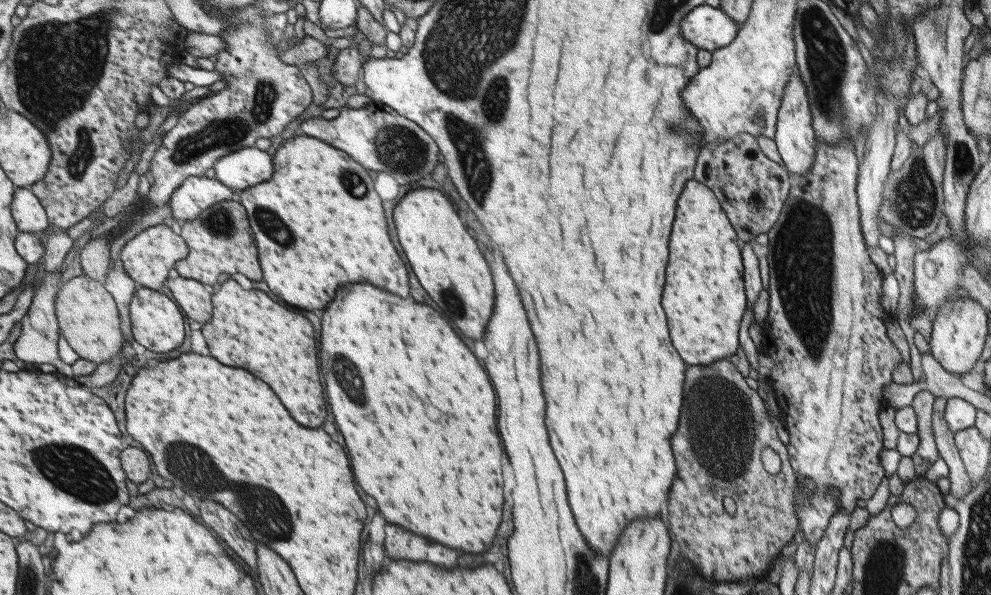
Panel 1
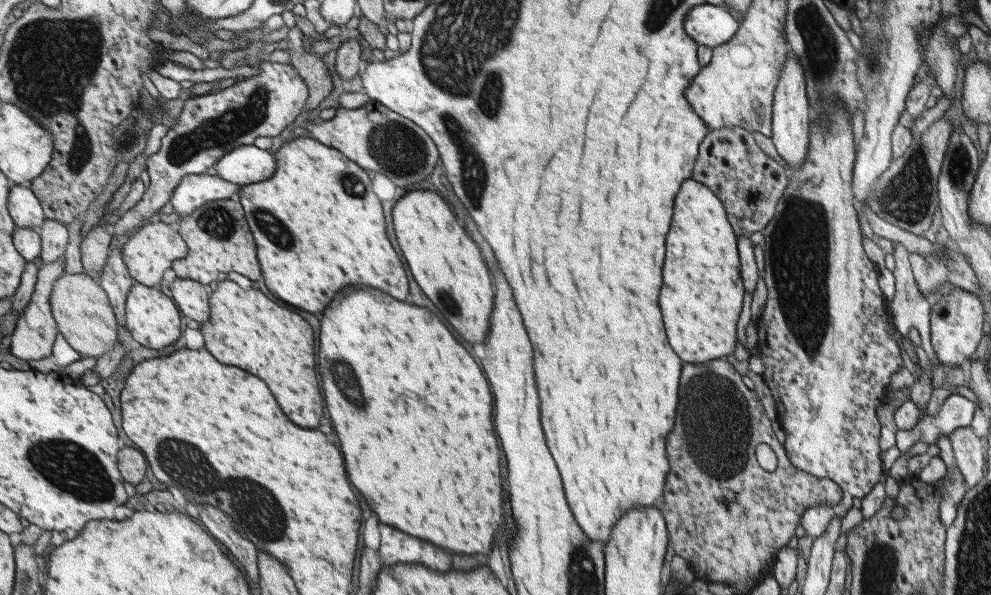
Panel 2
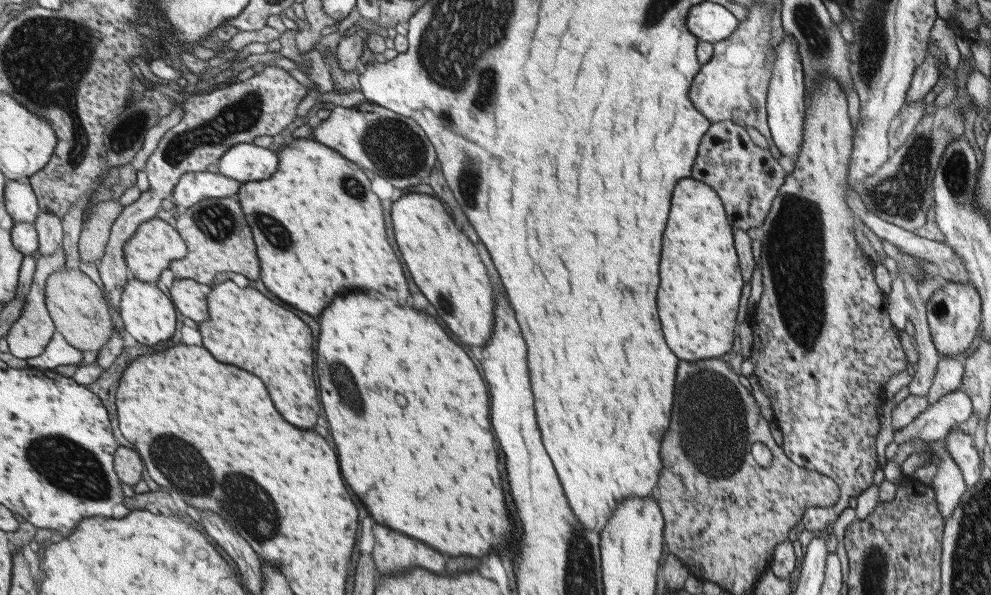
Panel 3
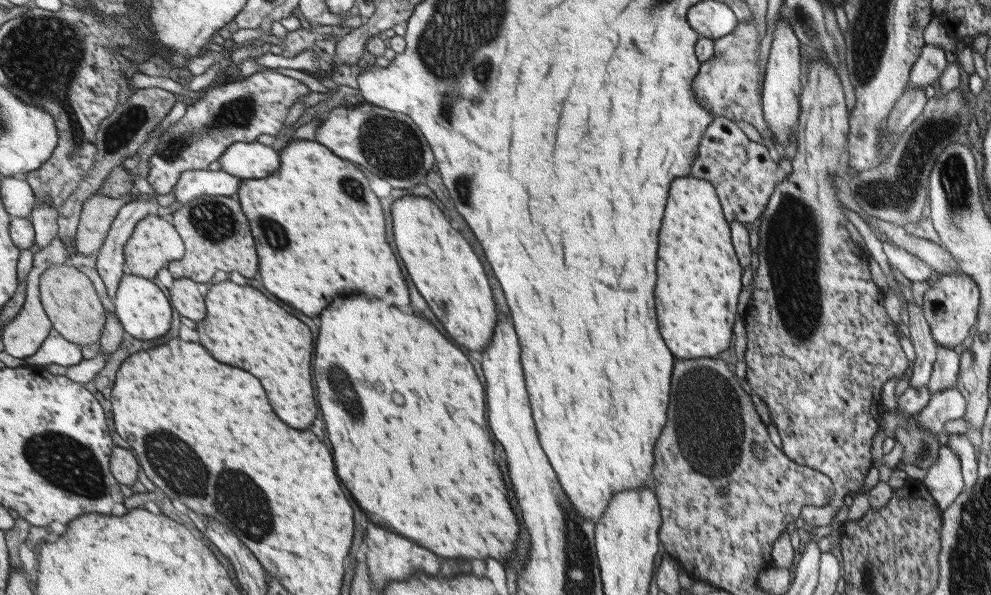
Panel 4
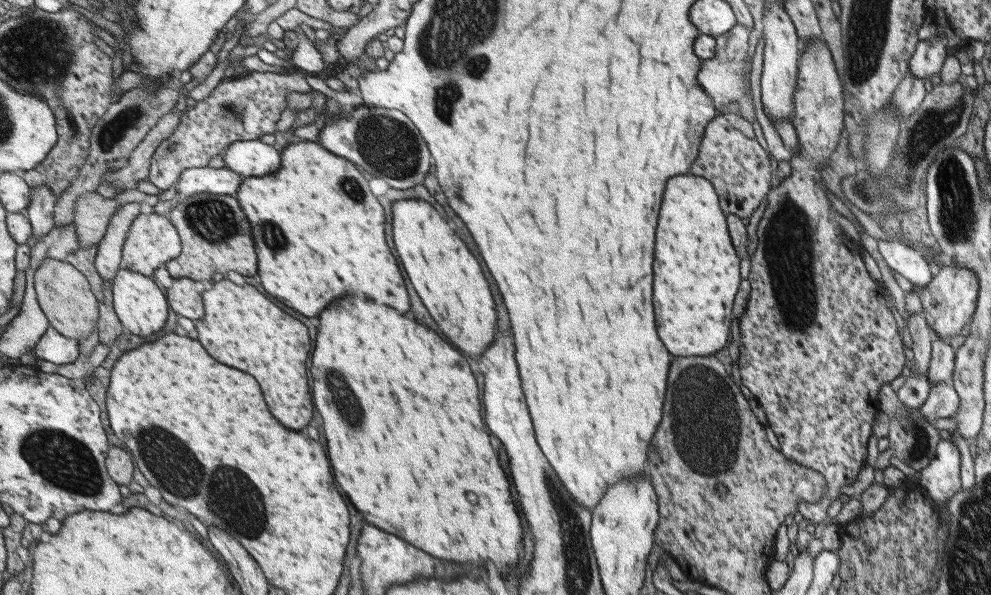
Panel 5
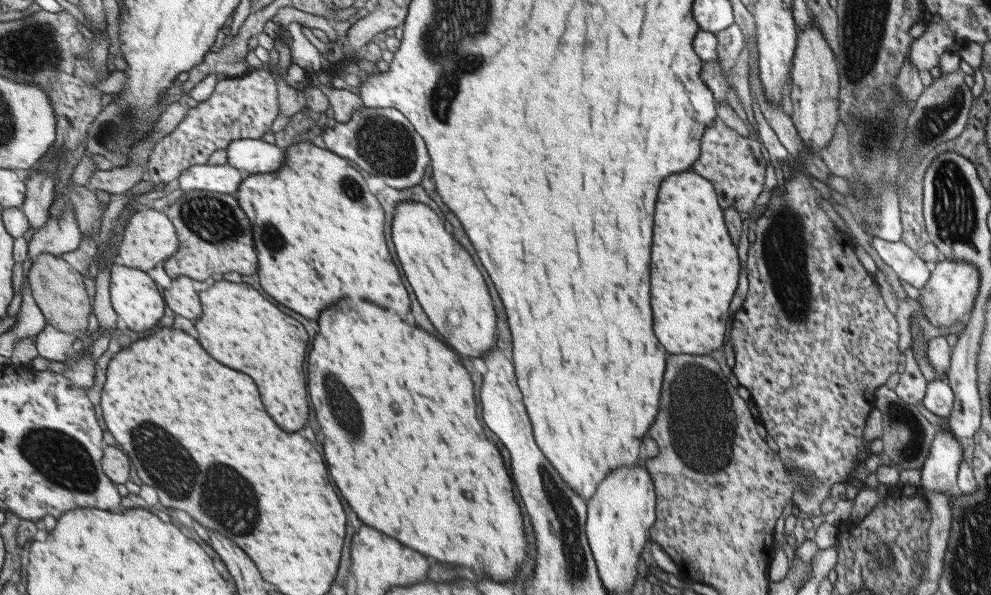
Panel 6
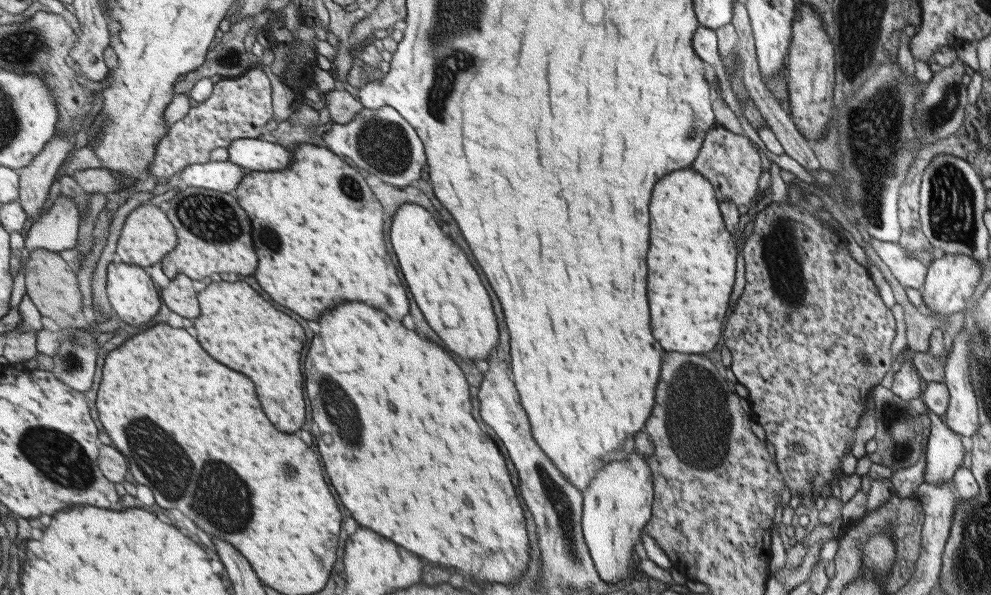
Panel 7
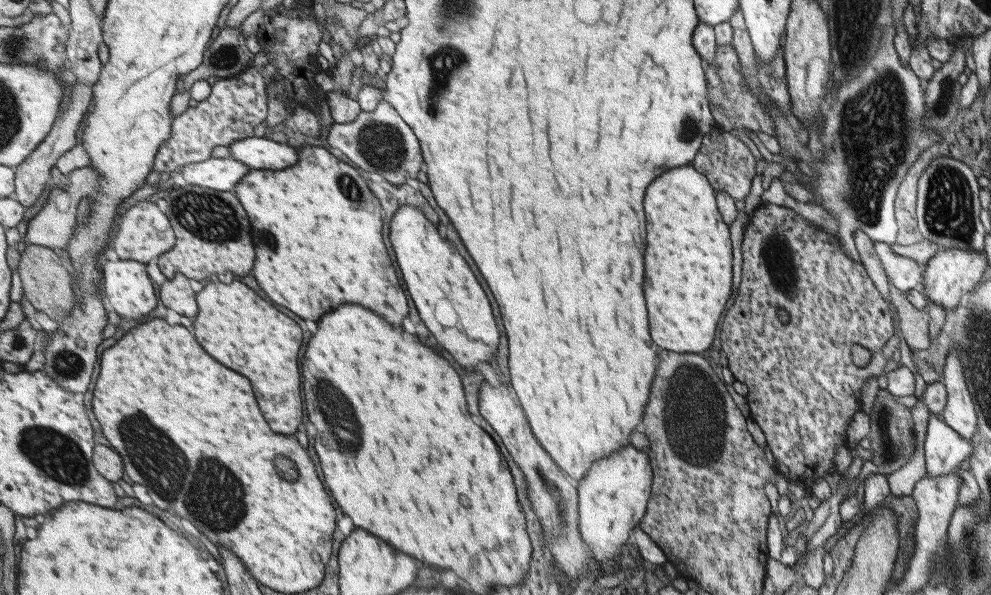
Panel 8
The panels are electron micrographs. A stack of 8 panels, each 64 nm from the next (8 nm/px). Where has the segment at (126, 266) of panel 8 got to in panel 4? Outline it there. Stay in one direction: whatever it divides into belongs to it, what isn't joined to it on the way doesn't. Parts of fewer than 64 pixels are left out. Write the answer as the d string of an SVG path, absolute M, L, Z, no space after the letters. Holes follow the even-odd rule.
M129 272L124 274L117 300L114 300L114 306L126 332L139 340L157 340L157 338L163 338L171 330L173 305L165 296L165 292L152 280L135 276Z

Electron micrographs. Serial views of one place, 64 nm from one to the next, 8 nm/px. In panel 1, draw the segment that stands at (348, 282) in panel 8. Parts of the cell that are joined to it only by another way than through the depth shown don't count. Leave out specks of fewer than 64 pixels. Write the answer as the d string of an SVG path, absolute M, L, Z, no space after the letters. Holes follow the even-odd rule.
M299 133L284 142L287 144L275 154L275 180L239 192L240 203L245 204L251 216L255 240L259 240L265 282L271 286L271 290L289 304L305 306L305 310L327 308L327 304L335 298L335 292L347 282L375 284L377 288L387 288L387 292L395 292L397 296L405 298L409 294L407 268L401 262L395 246L391 246L381 200L375 194L373 180L367 176L367 172L347 152L312 136ZM347 172L355 172L365 186L363 183L357 185L356 177L355 183L347 180Z

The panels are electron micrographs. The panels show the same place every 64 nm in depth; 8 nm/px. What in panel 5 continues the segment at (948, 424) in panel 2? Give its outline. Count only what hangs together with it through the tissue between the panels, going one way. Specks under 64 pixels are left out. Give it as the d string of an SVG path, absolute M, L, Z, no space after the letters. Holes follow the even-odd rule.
M943 382L931 384L925 402L918 408L921 416L932 423L937 418L951 418L957 412L960 398L952 385Z

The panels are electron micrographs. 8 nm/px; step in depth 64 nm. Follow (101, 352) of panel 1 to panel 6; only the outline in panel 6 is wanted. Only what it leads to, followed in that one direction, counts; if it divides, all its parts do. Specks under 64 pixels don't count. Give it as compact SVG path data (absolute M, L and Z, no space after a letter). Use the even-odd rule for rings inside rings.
M44 252L33 261L27 278L33 296L48 322L55 324L61 330L75 332L82 337L89 326L87 318L94 314L94 304L91 304L91 296L85 286L84 274L73 268L73 265L63 257Z

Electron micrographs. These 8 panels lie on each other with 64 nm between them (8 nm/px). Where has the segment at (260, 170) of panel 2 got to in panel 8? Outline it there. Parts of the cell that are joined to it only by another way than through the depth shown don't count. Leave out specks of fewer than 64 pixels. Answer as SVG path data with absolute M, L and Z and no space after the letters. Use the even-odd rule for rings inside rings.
M251 137L235 141L229 147L230 156L253 170L283 170L299 162L298 149L269 138Z

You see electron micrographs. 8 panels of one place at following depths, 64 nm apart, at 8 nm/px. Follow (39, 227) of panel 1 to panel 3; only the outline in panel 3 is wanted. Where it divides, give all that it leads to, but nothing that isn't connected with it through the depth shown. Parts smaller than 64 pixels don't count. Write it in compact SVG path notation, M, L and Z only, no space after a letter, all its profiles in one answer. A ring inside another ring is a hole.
M9 180L6 186L6 208L16 222L38 222L41 215L38 196L29 181Z

